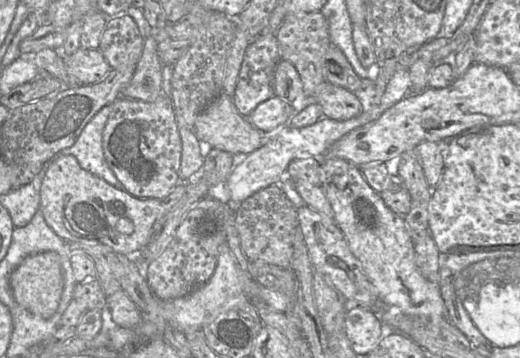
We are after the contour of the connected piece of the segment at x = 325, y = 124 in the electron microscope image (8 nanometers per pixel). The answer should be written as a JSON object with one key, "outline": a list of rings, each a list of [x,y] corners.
{"outline":[[[396,69],[385,87],[380,103],[368,111],[362,111],[357,116],[343,121],[328,119],[322,114],[319,121],[302,128],[291,128],[288,124],[277,126],[265,133],[266,143],[249,153],[242,162],[237,161],[227,180],[210,187],[206,196],[236,207],[256,192],[279,184],[296,209],[304,206],[305,202],[295,189],[294,182],[286,175],[289,163],[294,159],[324,158],[328,149],[341,137],[355,128],[378,119],[385,110],[409,95],[409,91],[408,70]]]}

